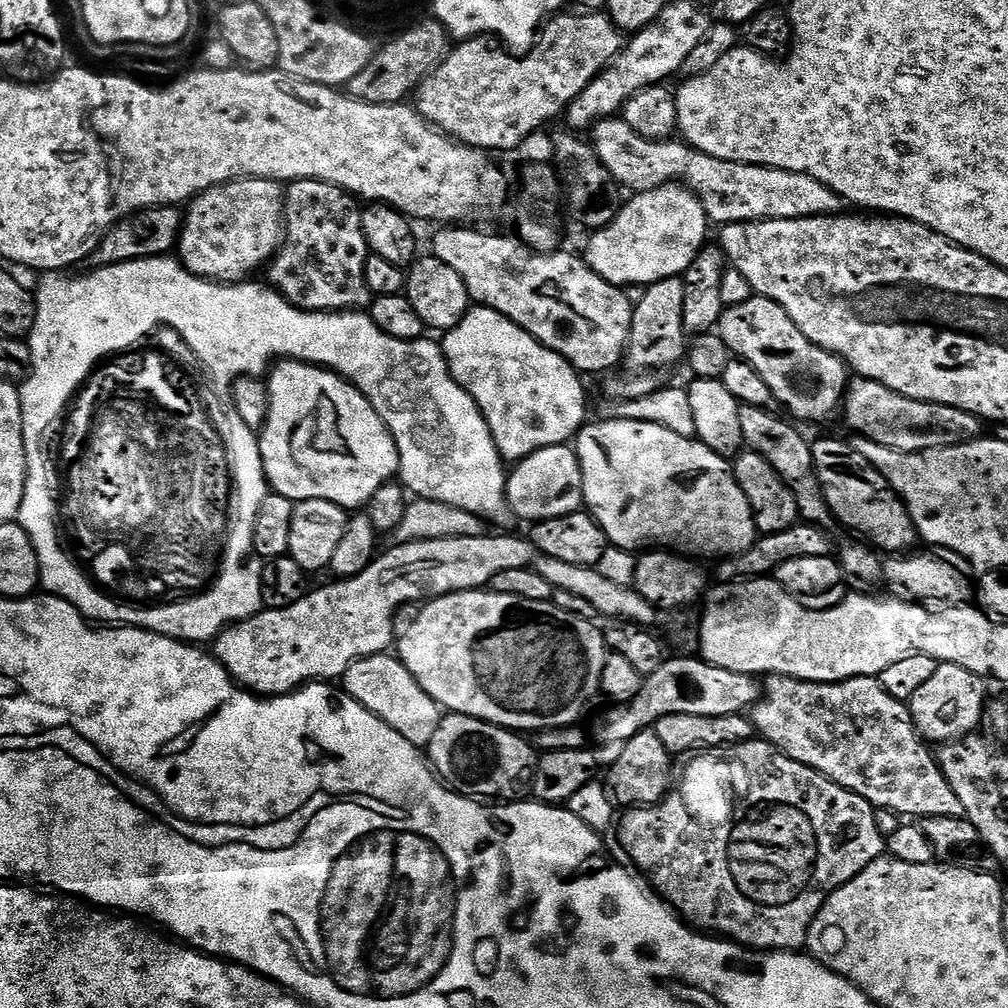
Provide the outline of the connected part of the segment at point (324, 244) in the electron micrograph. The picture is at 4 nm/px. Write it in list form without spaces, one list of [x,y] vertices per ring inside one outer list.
[[[325,180],[291,181],[287,185],[284,198],[286,235],[281,239],[280,249],[276,251],[275,256],[267,265],[267,283],[290,301],[294,307],[304,308],[308,312],[356,310],[367,305],[370,293],[364,281],[364,267],[370,253],[366,238],[362,234],[361,211],[357,197],[351,192],[344,191],[343,188],[327,184]]]

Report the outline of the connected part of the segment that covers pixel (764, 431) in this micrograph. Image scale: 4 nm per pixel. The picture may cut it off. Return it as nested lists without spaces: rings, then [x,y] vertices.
[[[750,404],[740,406],[738,423],[742,426],[744,444],[764,458],[774,468],[778,478],[782,478],[782,482],[794,496],[799,519],[805,524],[824,526],[827,520],[833,519],[833,514],[824,497],[822,486],[818,482],[818,474],[812,457],[812,444],[804,441],[804,436],[795,428],[797,427],[795,423],[792,425],[787,422],[792,423],[776,412],[767,412]]]

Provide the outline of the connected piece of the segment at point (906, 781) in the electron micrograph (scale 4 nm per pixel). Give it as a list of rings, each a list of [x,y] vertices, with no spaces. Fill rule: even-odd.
[[[768,676],[765,681],[760,699],[750,709],[750,719],[753,729],[759,735],[761,732],[777,753],[810,766],[838,786],[866,798],[875,809],[894,810],[902,818],[920,816],[921,821],[964,816],[962,802],[958,802],[958,794],[942,774],[933,749],[916,733],[907,703],[886,694],[877,677],[859,676],[833,684],[815,684],[789,676]]]

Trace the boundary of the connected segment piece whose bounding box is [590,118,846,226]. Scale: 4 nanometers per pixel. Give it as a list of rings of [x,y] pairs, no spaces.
[[[623,118],[597,120],[590,129],[590,143],[600,161],[610,170],[613,180],[629,193],[654,190],[663,184],[679,182],[695,192],[713,225],[744,224],[748,220],[785,220],[807,216],[835,216],[843,213],[846,201],[830,186],[818,182],[801,172],[781,168],[767,168],[764,164],[743,164],[740,160],[719,160],[697,152],[695,148],[676,138],[653,138],[635,132]]]

